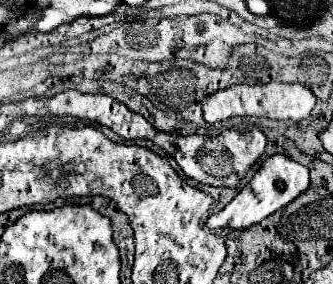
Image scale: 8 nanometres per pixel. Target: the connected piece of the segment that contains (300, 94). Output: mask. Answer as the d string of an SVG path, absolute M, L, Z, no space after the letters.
M267 83L267 85L233 85L221 91L215 91L207 95L201 101L203 109L203 119L207 123L217 123L225 121L229 117L239 117L239 115L255 115L255 117L269 117L269 119L279 119L279 121L301 121L309 117L311 109L315 107L315 95L301 83Z

